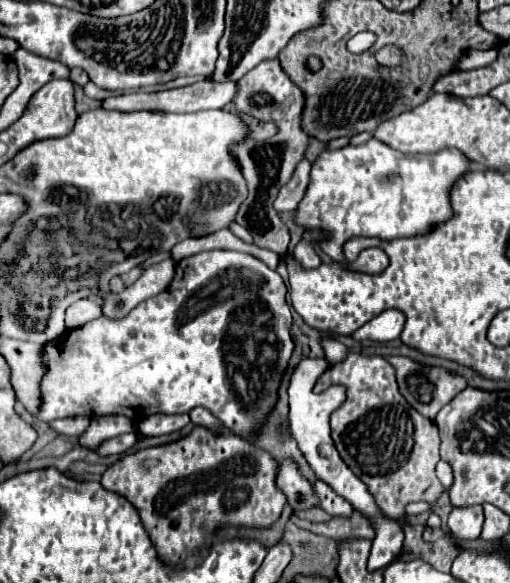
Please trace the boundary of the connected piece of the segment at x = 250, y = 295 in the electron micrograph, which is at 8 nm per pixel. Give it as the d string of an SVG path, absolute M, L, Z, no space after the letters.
M230 250L200 252L200 254L194 254L190 258L180 260L178 266L182 270L182 288L172 290L172 284L170 284L170 288L166 292L162 292L154 298L148 298L146 302L140 302L134 310L130 310L130 314L126 318L112 320L112 318L106 318L102 314L100 318L90 320L80 328L64 332L62 336L58 336L56 340L52 340L44 346L44 376L40 382L40 410L36 414L38 420L50 422L56 418L68 418L68 416L78 416L78 414L84 414L90 418L106 416L106 414L124 414L130 420L140 422L140 420L144 420L144 416L152 416L158 412L184 414L196 406L204 406L224 426L232 428L240 436L252 436L260 428L264 416L270 412L270 408L276 402L276 390L280 384L280 376L288 364L292 348L294 348L292 338L290 338L292 316L290 316L290 306L284 298L286 296L284 280L280 276L272 276L270 268L262 260L258 260L250 254L240 254L240 252L230 252Z

